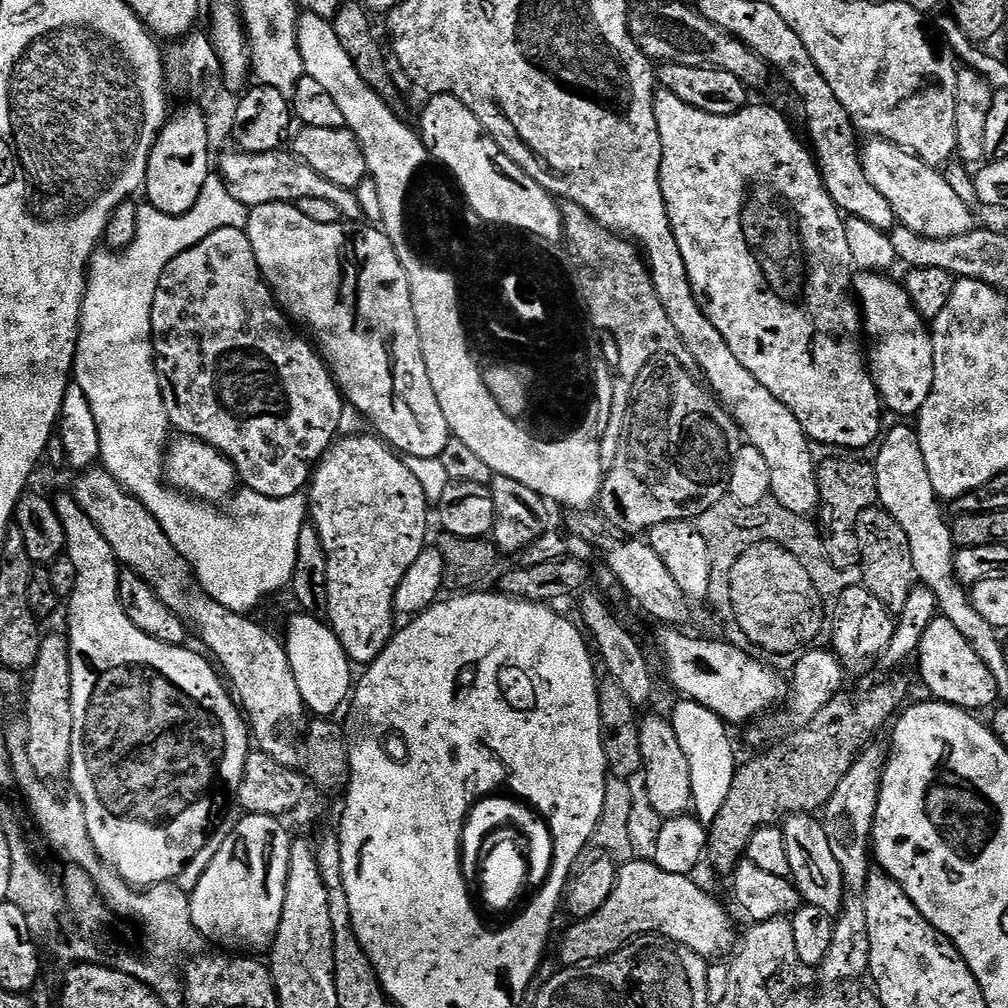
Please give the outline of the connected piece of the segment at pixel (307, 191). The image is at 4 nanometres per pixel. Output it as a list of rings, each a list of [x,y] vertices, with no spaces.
[[[277,150],[262,154],[231,151],[221,158],[218,175],[224,181],[226,190],[230,190],[230,194],[234,194],[234,198],[238,198],[238,202],[242,202],[249,210],[267,204],[290,204],[302,198],[319,198],[330,202],[345,221],[364,220],[362,206],[358,206],[358,198],[353,189],[334,186],[334,182],[322,178],[318,170],[311,168],[305,160],[300,160],[291,151]]]

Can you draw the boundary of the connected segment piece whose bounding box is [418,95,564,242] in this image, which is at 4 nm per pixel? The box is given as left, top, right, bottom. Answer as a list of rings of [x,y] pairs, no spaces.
[[[433,95],[432,100],[424,108],[420,116],[418,131],[435,163],[443,164],[456,179],[459,191],[466,201],[469,209],[479,219],[492,226],[503,226],[509,230],[519,230],[521,233],[529,232],[532,238],[540,242],[556,242],[563,237],[564,219],[560,217],[560,204],[554,199],[551,192],[547,192],[541,184],[534,182],[522,166],[515,164],[498,146],[498,142],[474,118],[474,114],[464,103],[453,96]]]

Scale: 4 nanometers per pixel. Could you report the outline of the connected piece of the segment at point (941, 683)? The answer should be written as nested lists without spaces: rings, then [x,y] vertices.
[[[937,615],[936,619],[930,622],[930,626],[926,626],[918,649],[919,660],[920,676],[924,679],[925,686],[932,691],[929,693],[935,699],[941,700],[944,704],[980,710],[976,708],[991,709],[997,703],[994,674],[986,670],[982,658],[974,654],[974,646],[970,646],[970,642],[962,638],[962,633],[954,627],[954,622],[950,622],[945,616]]]

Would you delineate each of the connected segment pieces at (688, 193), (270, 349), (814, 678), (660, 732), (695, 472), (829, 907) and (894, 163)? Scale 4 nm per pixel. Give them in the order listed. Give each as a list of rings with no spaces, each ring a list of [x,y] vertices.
[[[660,90],[656,93],[654,114],[662,142],[660,163],[662,194],[670,226],[678,242],[678,250],[682,250],[682,262],[686,262],[686,274],[690,278],[690,286],[694,290],[694,298],[702,314],[710,322],[714,322],[718,334],[726,338],[726,346],[730,346],[734,358],[738,358],[738,362],[742,362],[742,366],[746,366],[746,370],[750,370],[750,374],[754,374],[754,378],[758,378],[758,382],[762,382],[762,386],[766,386],[766,390],[770,390],[770,394],[774,394],[778,402],[785,404],[794,414],[794,418],[798,418],[809,440],[817,440],[841,450],[868,447],[871,449],[882,436],[882,427],[880,428],[882,401],[879,392],[876,391],[876,383],[872,381],[865,353],[864,356],[860,353],[862,313],[854,299],[854,269],[850,258],[850,245],[846,243],[845,217],[825,190],[824,180],[820,176],[820,169],[813,153],[796,141],[787,118],[772,108],[747,106],[729,116],[706,114],[694,106],[686,106],[682,98],[674,98],[674,94]]]
[[[243,228],[214,230],[214,234],[202,238],[202,242],[198,242],[193,248],[187,248],[185,252],[178,254],[178,258],[174,258],[170,266],[166,266],[158,282],[158,290],[154,294],[152,350],[156,354],[156,373],[160,379],[169,425],[175,431],[177,428],[177,433],[201,440],[202,443],[209,444],[214,450],[222,453],[236,468],[239,483],[247,491],[266,494],[266,498],[279,500],[305,491],[318,461],[337,439],[342,410],[346,406],[339,388],[336,387],[336,381],[333,380],[332,373],[329,372],[328,365],[324,363],[319,351],[303,335],[296,336],[295,331],[297,332],[297,329],[290,323],[289,317],[272,295],[272,289],[264,281],[258,262],[254,258],[254,246],[250,246],[250,238]]]
[[[831,650],[807,652],[805,651],[799,657],[801,660],[797,662],[796,669],[792,672],[792,680],[790,676],[790,691],[786,697],[788,708],[781,707],[779,710],[749,723],[743,729],[743,732],[745,731],[744,740],[752,747],[752,750],[763,750],[791,736],[796,729],[806,726],[810,722],[810,718],[814,718],[814,714],[818,714],[818,710],[822,710],[822,706],[826,706],[826,702],[834,699],[843,689],[840,687],[844,684],[846,668],[840,657]]]
[[[667,715],[648,716],[640,720],[640,749],[646,793],[654,810],[663,818],[685,815],[693,807],[690,763],[682,752],[681,743]]]
[[[660,364],[660,368],[656,368],[656,372],[645,372],[643,370],[642,374],[636,379],[631,392],[626,428],[632,431],[632,436],[624,433],[624,439],[620,441],[618,458],[607,469],[600,486],[599,511],[609,525],[614,526],[615,531],[620,534],[648,534],[651,533],[654,526],[658,526],[662,522],[699,521],[700,516],[706,514],[706,510],[710,510],[710,506],[725,503],[728,496],[728,475],[732,469],[732,460],[735,458],[737,450],[742,447],[742,433],[736,425],[736,419],[728,413],[727,408],[716,399],[715,395],[695,375],[680,369],[679,364]]]
[[[801,814],[790,816],[782,824],[786,838],[786,851],[790,854],[790,877],[796,889],[800,892],[800,899],[804,904],[822,910],[830,917],[837,917],[844,909],[844,879],[838,861],[830,850],[830,842],[826,838],[823,823],[815,815]]]
[[[872,138],[863,145],[860,161],[866,170],[866,178],[890,202],[899,227],[914,230],[914,234],[941,240],[942,238],[954,238],[974,227],[972,215],[973,209],[966,206],[958,195],[950,188],[943,171],[932,168],[926,162],[922,162],[913,152],[899,148],[897,144],[889,140]]]

